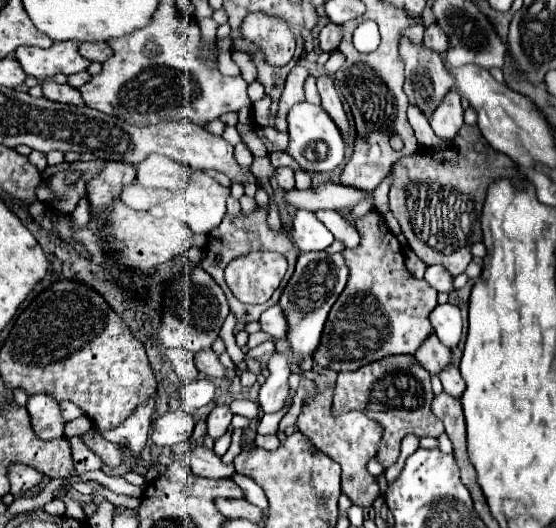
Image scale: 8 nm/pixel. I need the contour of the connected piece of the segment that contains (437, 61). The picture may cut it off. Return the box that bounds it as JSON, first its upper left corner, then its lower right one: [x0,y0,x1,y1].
[400,37,454,113]

